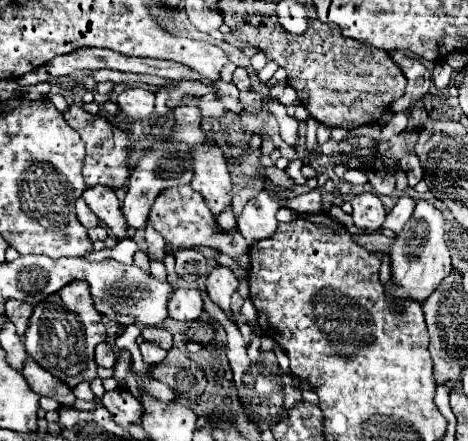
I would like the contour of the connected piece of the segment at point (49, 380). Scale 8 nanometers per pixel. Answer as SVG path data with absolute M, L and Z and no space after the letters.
M31 358L25 360L25 366L23 366L23 376L27 378L29 386L41 394L41 396L49 396L49 398L55 398L59 404L65 404L65 406L71 406L77 398L73 396L73 390L57 380L53 374L49 374L45 368L41 368L37 362L33 362Z

